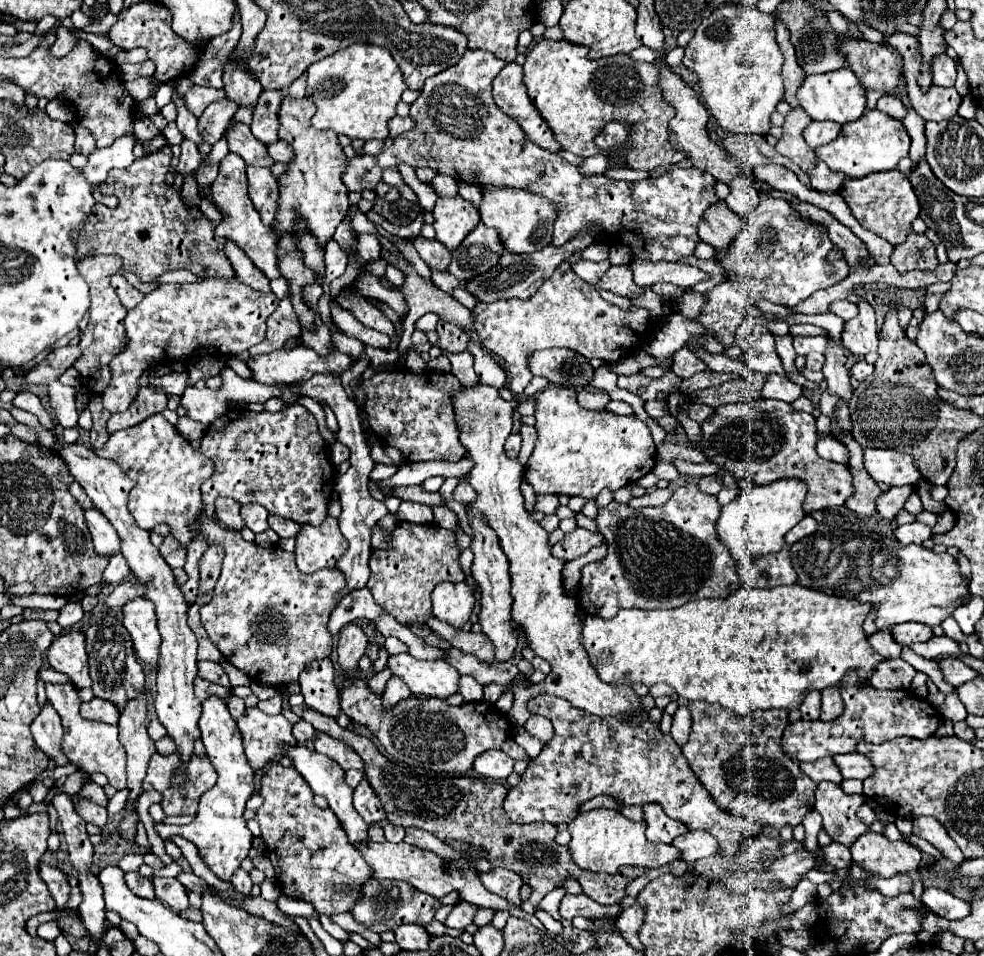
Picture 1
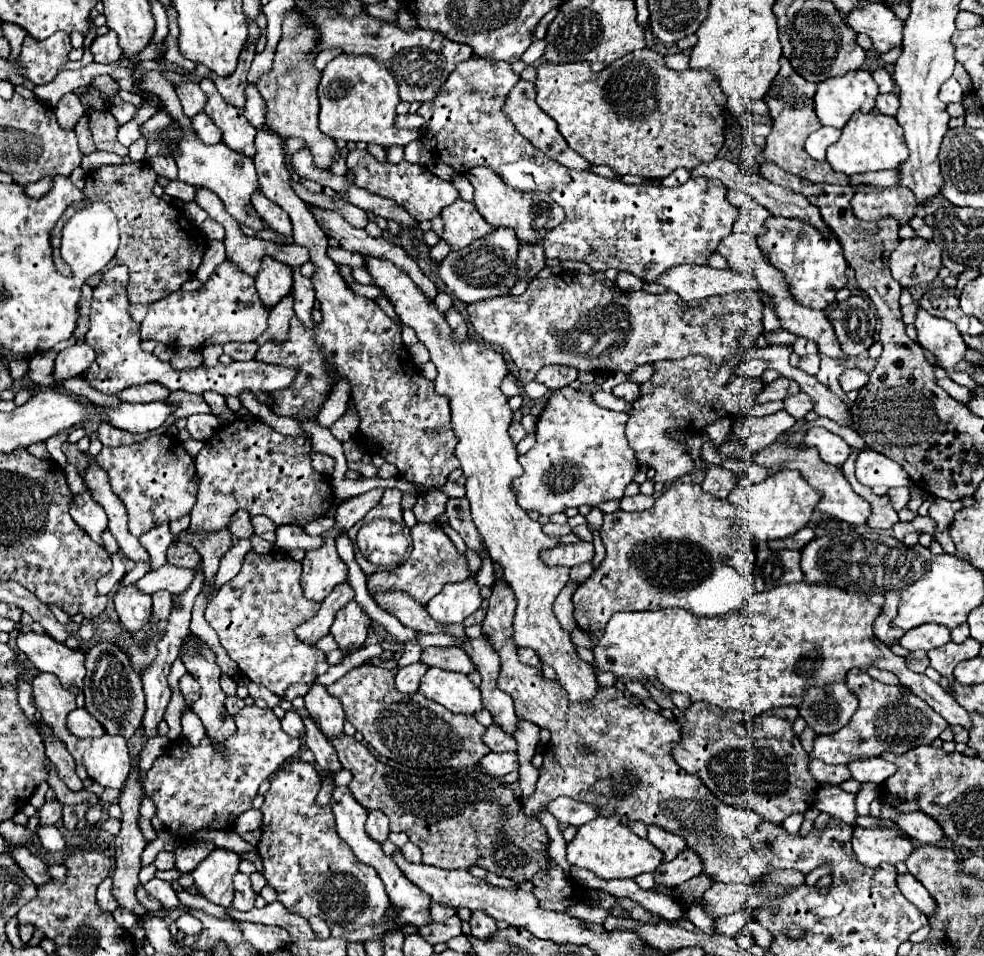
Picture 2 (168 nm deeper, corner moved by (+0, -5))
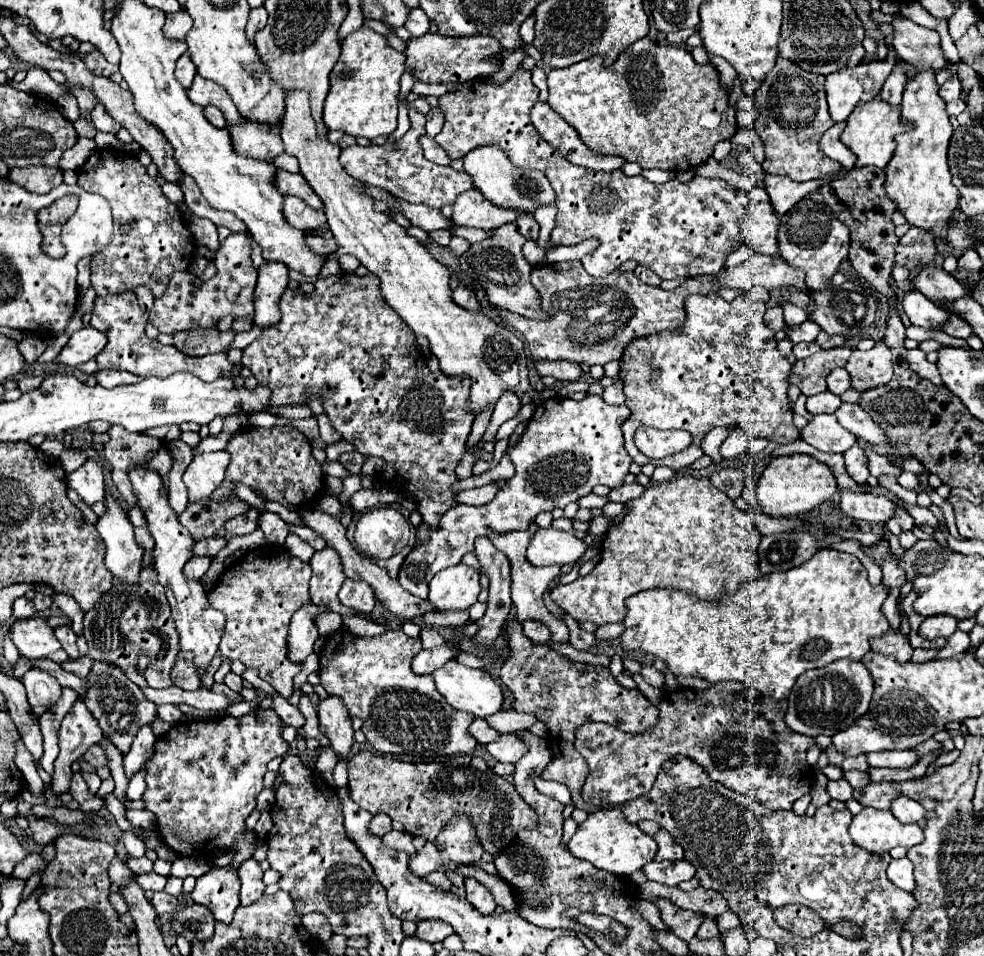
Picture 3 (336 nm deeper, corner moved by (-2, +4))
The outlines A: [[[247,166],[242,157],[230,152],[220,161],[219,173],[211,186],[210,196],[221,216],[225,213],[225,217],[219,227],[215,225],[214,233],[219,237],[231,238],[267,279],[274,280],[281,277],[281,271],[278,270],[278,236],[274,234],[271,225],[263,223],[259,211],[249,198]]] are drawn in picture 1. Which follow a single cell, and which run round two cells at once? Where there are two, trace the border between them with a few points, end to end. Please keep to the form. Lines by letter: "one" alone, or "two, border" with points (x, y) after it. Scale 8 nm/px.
A: one

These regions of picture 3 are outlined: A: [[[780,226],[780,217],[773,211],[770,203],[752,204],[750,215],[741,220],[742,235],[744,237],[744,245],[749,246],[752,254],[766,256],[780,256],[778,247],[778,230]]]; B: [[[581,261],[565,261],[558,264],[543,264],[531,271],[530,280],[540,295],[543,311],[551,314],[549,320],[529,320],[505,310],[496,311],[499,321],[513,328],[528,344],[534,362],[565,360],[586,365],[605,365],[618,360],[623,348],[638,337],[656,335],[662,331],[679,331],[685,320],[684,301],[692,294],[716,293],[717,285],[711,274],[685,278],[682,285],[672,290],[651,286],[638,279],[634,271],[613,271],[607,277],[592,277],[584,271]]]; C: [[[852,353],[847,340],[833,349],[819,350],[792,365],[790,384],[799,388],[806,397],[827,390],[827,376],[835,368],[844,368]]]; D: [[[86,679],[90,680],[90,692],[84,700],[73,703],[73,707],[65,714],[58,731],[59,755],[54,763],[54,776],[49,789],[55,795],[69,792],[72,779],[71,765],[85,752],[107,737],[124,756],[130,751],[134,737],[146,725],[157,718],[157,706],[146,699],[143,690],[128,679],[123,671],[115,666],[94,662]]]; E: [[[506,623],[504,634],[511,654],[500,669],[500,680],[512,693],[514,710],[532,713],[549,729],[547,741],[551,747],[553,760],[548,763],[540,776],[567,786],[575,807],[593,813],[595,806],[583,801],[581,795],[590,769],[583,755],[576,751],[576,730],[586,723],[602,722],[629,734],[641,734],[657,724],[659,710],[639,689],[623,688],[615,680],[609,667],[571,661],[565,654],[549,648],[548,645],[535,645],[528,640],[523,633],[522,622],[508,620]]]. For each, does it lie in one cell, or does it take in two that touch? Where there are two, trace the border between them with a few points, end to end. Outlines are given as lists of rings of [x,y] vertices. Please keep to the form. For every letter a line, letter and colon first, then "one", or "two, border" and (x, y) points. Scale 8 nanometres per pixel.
A: one
B: one
C: one
D: two, border (84, 700), (86, 709), (94, 718), (104, 736)
E: one

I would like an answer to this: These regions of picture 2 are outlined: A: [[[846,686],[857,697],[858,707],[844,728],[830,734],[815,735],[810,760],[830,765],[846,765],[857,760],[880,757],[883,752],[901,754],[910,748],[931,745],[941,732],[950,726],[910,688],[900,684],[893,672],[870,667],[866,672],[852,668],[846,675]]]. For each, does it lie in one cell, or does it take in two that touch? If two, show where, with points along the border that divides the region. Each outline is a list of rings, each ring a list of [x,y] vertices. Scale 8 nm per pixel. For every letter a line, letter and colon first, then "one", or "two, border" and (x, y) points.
A: two, border (865, 672), (878, 681), (888, 684), (899, 684)

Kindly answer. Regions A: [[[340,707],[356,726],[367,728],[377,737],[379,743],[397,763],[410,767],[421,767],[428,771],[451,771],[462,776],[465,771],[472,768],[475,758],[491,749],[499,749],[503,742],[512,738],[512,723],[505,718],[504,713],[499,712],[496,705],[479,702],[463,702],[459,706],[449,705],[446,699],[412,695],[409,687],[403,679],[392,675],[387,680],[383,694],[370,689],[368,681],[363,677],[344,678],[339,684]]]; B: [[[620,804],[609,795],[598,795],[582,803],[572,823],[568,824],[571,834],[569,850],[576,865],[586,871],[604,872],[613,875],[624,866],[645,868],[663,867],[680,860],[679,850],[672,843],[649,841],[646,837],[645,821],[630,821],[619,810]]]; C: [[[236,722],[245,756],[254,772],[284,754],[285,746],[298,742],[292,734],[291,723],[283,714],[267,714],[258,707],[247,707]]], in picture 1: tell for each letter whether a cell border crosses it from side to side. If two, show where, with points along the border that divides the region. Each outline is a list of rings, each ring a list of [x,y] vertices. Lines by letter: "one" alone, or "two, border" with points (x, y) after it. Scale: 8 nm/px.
A: two, border (382, 694), (382, 704), (386, 708), (411, 694)
B: two, border (618, 809), (597, 807), (578, 814)
C: one

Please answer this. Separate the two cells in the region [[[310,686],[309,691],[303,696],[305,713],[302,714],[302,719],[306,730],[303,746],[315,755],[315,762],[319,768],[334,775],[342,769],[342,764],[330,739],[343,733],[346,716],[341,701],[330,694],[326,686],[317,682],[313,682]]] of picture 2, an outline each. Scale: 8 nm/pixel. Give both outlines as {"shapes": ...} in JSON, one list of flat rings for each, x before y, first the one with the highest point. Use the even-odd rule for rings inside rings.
{"shapes":[[[313,682,310,686,309,691,303,696,305,714,312,718,327,739,333,739,343,733,346,722,343,705,323,684]],[[302,714,306,734,303,738,303,746,315,755,315,762,324,771,336,774,342,769,337,750,332,746,330,739,317,728,315,722,307,714]]]}

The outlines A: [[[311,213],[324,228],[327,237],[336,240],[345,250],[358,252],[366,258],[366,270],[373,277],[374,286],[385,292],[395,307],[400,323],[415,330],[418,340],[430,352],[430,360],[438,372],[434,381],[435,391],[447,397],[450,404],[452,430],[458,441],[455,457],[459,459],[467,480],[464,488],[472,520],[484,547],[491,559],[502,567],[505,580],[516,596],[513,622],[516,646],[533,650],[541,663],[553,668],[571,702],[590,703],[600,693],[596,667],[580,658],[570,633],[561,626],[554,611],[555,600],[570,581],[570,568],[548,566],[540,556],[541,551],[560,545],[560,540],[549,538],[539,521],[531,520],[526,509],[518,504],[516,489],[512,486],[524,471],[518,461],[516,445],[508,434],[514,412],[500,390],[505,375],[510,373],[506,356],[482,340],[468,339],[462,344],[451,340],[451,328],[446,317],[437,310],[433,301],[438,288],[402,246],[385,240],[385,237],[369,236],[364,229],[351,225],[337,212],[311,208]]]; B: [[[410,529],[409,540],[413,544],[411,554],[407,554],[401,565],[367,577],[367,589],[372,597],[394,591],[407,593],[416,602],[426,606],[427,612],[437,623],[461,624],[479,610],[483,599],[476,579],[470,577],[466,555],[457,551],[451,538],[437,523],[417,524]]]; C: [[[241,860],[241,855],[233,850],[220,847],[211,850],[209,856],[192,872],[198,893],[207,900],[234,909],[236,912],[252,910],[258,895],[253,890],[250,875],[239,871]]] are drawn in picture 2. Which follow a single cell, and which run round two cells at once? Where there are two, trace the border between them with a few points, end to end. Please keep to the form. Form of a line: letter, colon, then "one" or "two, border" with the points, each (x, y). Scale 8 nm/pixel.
A: two, border (365, 257), (374, 256), (392, 261), (408, 275), (420, 291), (433, 303)
B: two, border (470, 577), (462, 581), (447, 583), (426, 605)
C: two, border (239, 871), (232, 880), (233, 896), (230, 907)

